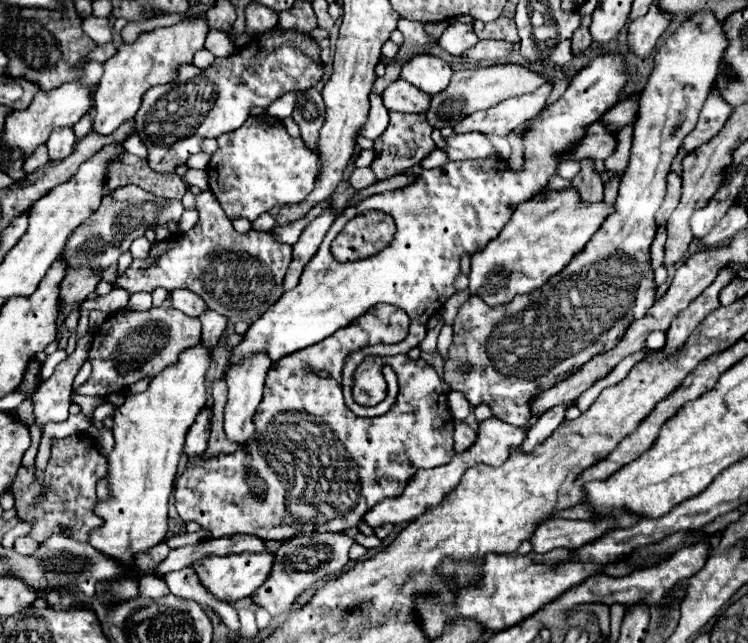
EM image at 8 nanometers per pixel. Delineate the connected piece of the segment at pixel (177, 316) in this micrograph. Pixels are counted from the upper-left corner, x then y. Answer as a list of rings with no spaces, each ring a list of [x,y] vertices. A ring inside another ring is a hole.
[[[166,298],[162,306],[152,306],[144,312],[134,310],[120,310],[110,314],[106,322],[98,328],[92,350],[90,350],[90,364],[92,374],[90,378],[74,390],[74,394],[84,396],[108,396],[112,392],[122,392],[124,388],[132,386],[142,378],[154,378],[170,364],[176,364],[182,348],[192,348],[200,342],[200,320],[184,316],[180,310],[172,308],[170,300]]]

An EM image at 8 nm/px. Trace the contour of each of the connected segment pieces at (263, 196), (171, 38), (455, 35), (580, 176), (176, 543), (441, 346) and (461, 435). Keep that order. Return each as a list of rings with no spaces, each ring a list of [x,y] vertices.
[[[250,116],[236,132],[216,138],[218,150],[208,164],[210,190],[226,216],[256,220],[274,206],[302,202],[312,192],[318,176],[318,156],[300,138],[292,138],[282,120],[274,116]]]
[[[202,18],[178,22],[170,28],[154,28],[152,32],[142,32],[136,42],[122,44],[116,56],[104,62],[104,74],[94,96],[94,130],[98,134],[112,134],[124,120],[134,118],[142,104],[142,96],[158,84],[168,84],[178,76],[178,66],[192,62],[194,52],[204,48],[208,34],[208,24]]]
[[[454,22],[450,24],[444,34],[440,36],[440,46],[454,56],[460,56],[464,50],[472,48],[478,42],[478,36],[474,34],[472,24],[462,24],[462,22]]]
[[[592,158],[580,160],[580,172],[574,176],[572,184],[580,192],[582,200],[586,200],[586,202],[600,202],[602,200],[604,184],[602,184],[600,174],[594,170]]]
[[[198,530],[198,532],[186,532],[179,536],[166,538],[165,542],[170,549],[176,549],[188,544],[199,543],[200,540],[206,540],[206,538],[210,538],[210,536],[208,536],[208,532],[202,532],[202,530]]]
[[[444,326],[442,330],[440,330],[440,336],[438,336],[438,352],[444,356],[446,354],[446,348],[450,346],[450,342],[452,342],[452,326]]]
[[[456,422],[456,432],[454,432],[454,450],[464,452],[476,442],[476,432],[472,432],[464,422]]]

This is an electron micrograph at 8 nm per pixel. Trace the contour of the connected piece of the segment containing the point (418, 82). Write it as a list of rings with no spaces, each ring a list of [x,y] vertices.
[[[416,54],[402,66],[402,78],[414,84],[416,88],[420,88],[422,92],[434,96],[448,86],[452,78],[452,70],[438,56]]]

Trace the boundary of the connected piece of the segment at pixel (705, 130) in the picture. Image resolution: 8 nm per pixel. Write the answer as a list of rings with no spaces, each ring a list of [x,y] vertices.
[[[710,92],[708,100],[700,112],[700,120],[698,120],[696,128],[684,138],[684,148],[688,152],[694,152],[698,146],[712,140],[712,136],[716,136],[716,132],[720,132],[720,128],[726,124],[730,114],[732,114],[732,110],[728,108],[728,104],[724,104],[724,100],[720,100],[720,96],[716,96],[716,92]]]

